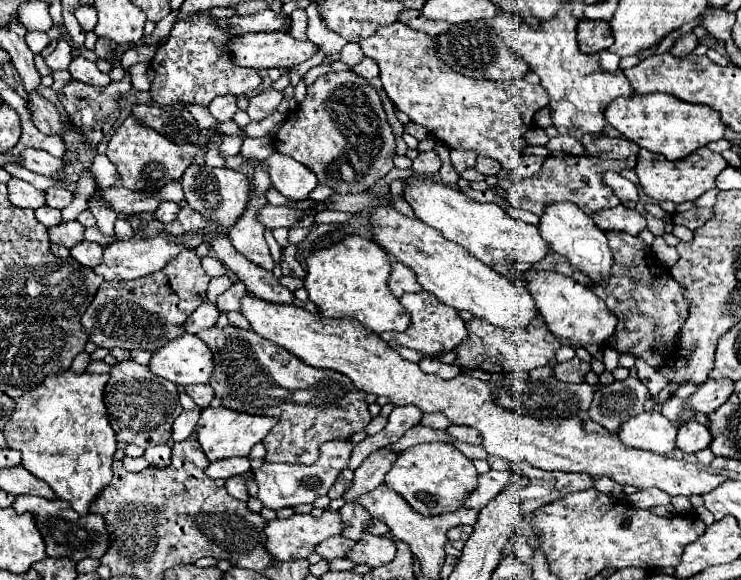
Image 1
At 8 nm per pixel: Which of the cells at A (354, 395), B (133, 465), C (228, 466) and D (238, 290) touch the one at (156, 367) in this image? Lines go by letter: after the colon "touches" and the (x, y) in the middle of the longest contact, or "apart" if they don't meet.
A: touches (211, 355)
B: apart
C: apart
D: apart

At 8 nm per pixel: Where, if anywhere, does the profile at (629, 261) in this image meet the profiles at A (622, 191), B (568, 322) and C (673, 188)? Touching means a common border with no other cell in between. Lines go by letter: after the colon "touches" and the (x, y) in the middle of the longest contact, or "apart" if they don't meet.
A: apart
B: touches (608, 310)
C: apart

